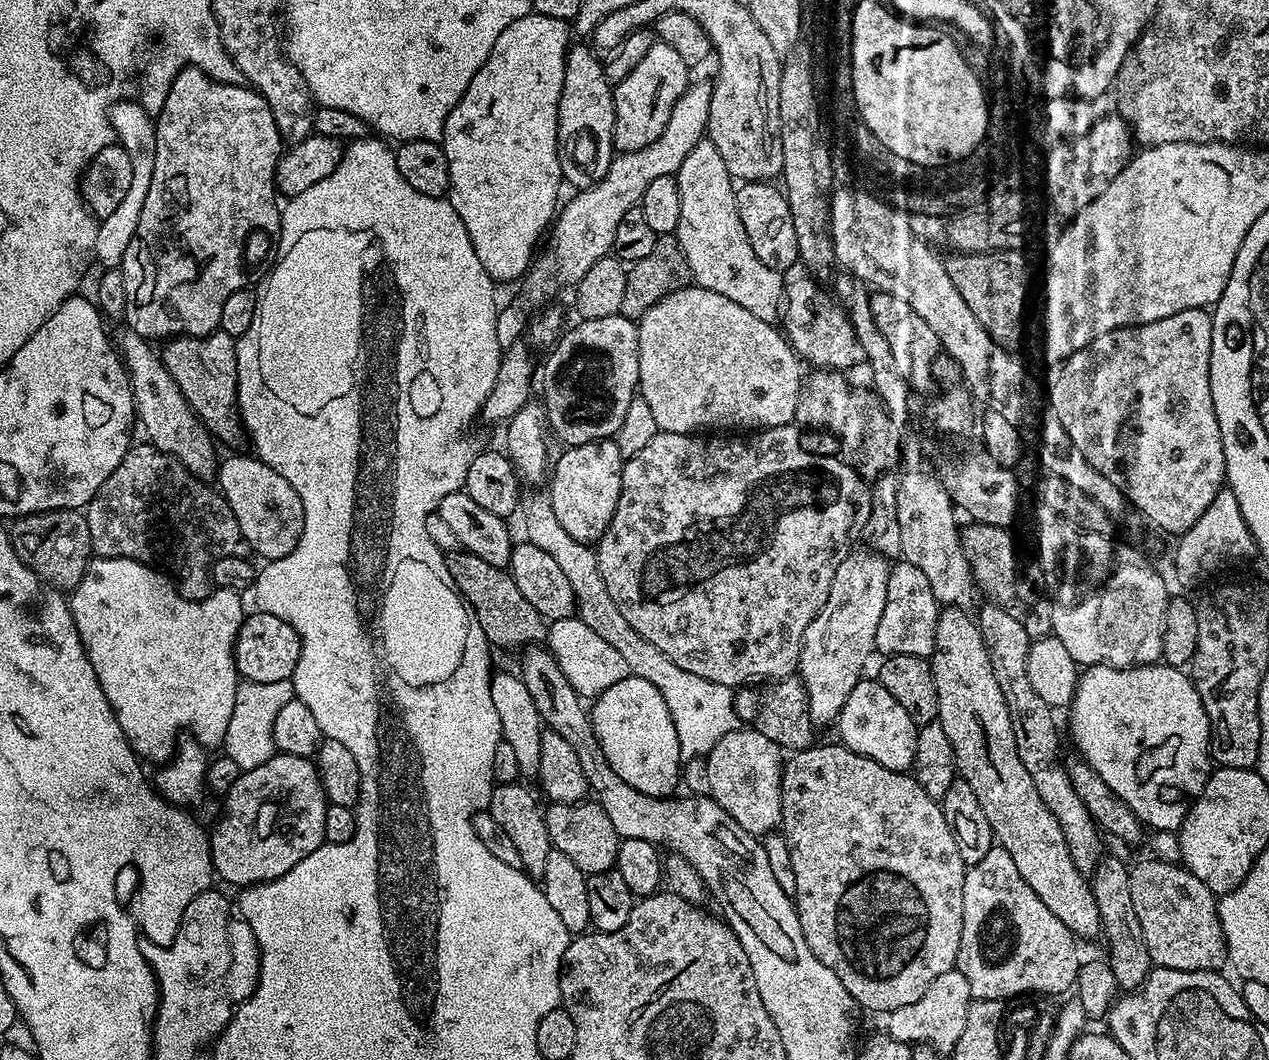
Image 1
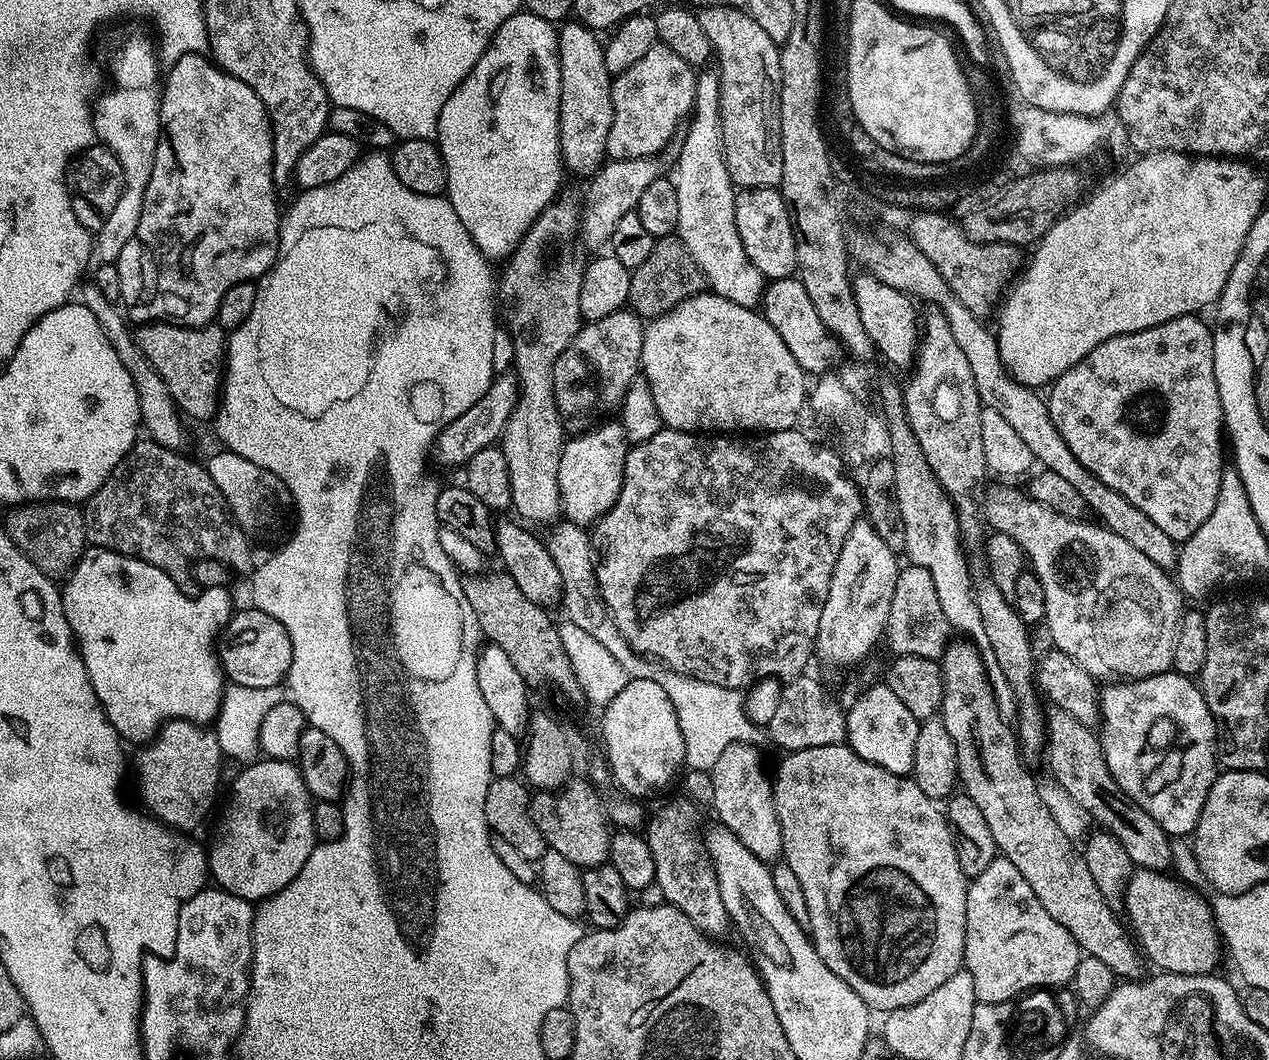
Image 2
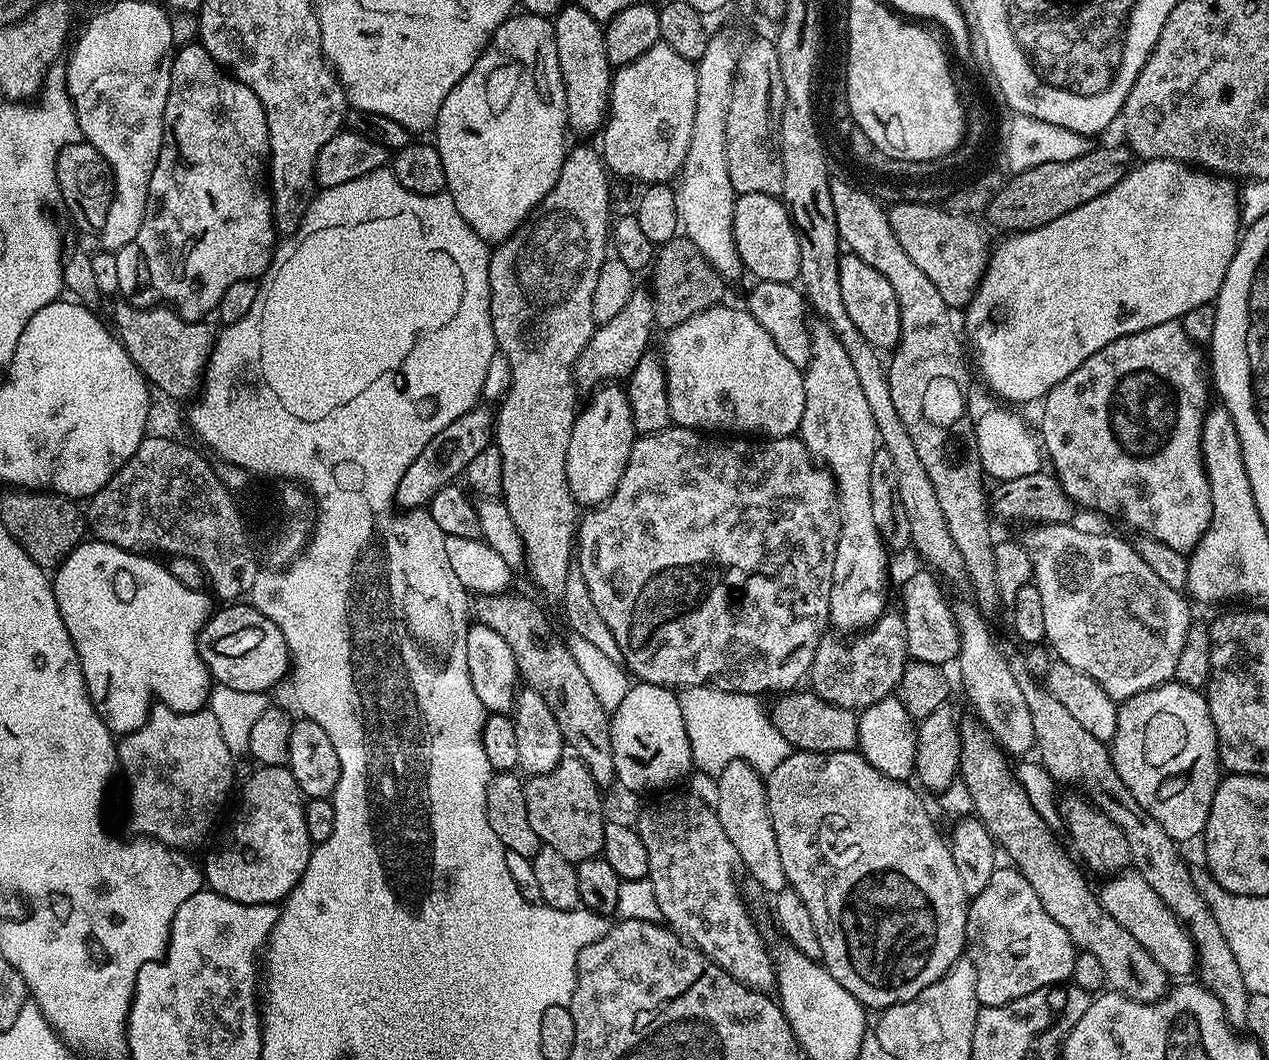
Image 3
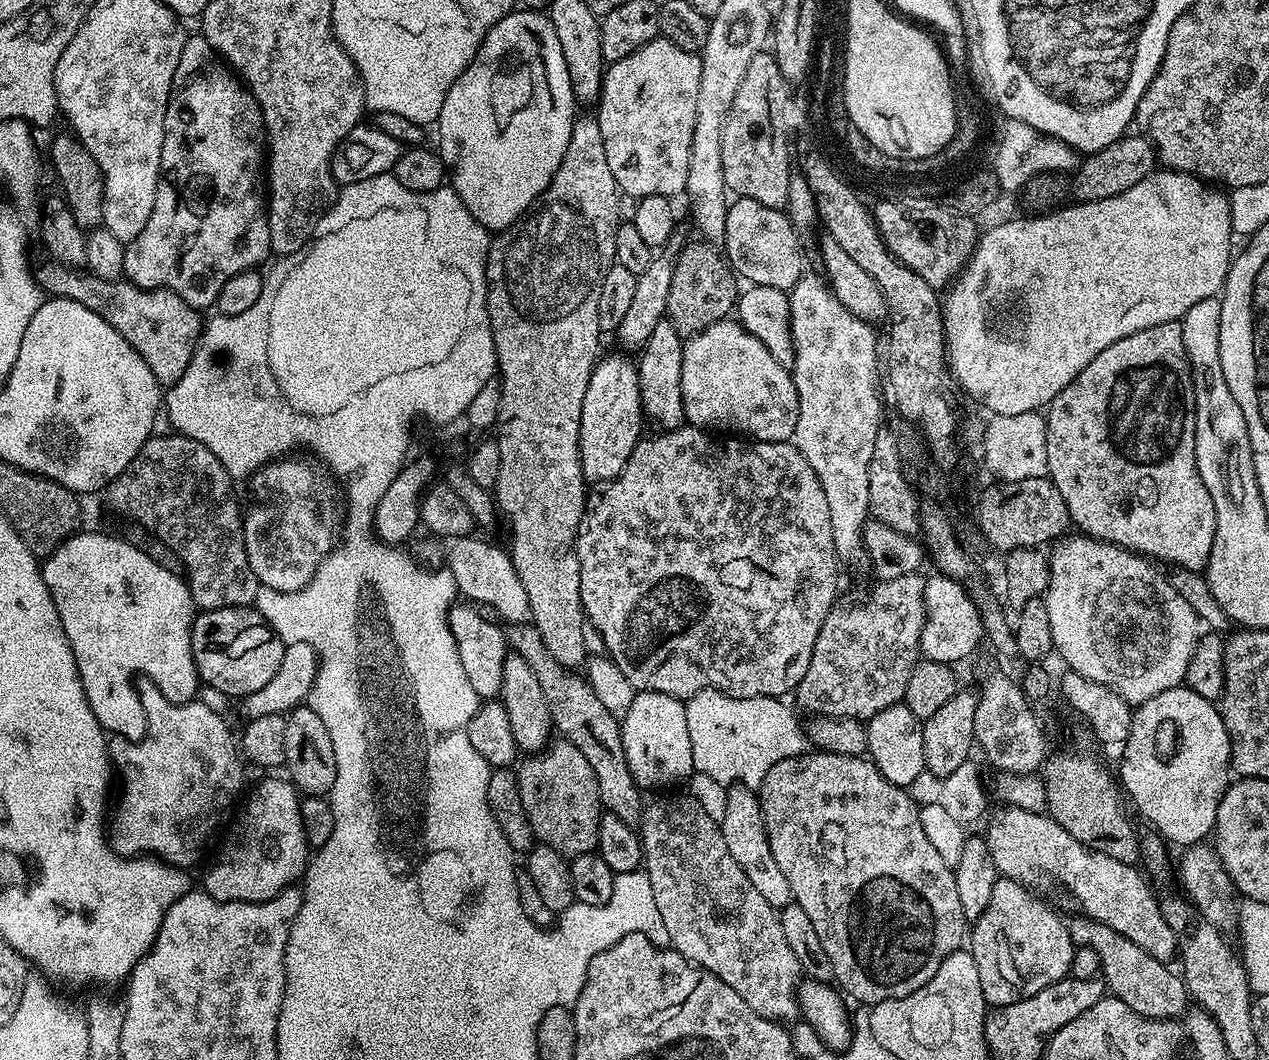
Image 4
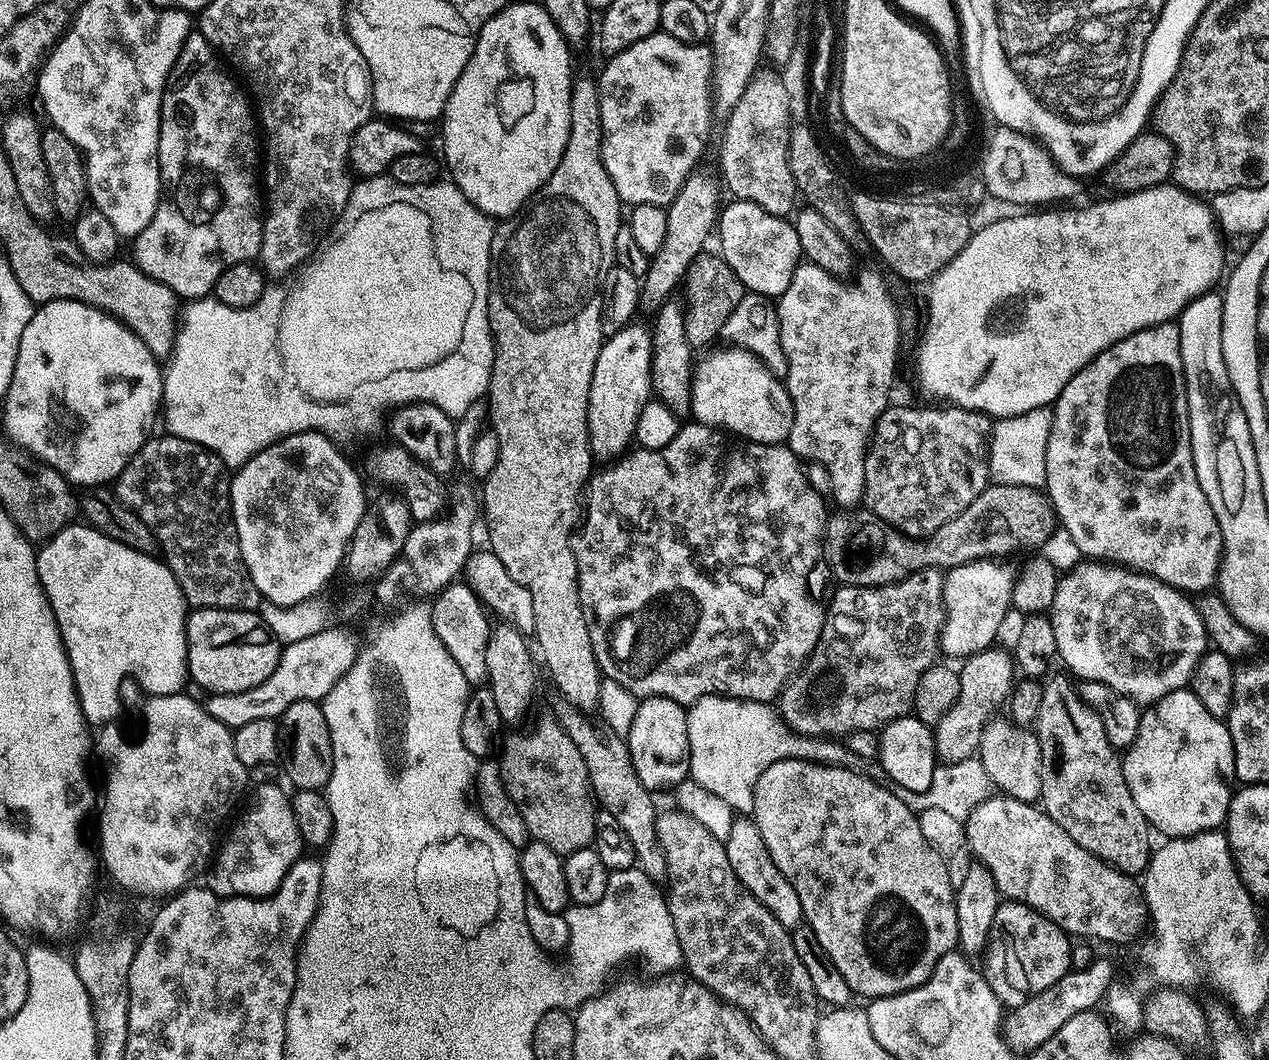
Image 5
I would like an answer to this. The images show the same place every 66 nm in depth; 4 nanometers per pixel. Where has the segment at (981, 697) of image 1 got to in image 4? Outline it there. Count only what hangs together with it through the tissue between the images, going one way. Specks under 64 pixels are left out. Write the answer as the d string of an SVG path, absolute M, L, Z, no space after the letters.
M1076 914L1073 920L1067 921L1067 925L1073 945L1089 948L1094 950L1094 954L1098 954L1100 976L1107 991L1126 1002L1132 1012L1151 1020L1171 1020L1189 1011L1190 997L1183 975L1176 973L1175 976L1165 961L1146 954L1146 950L1142 950L1142 946L1134 946L1130 938L1118 934L1116 930L1110 930L1110 926L1102 922L1088 919L1083 914Z

